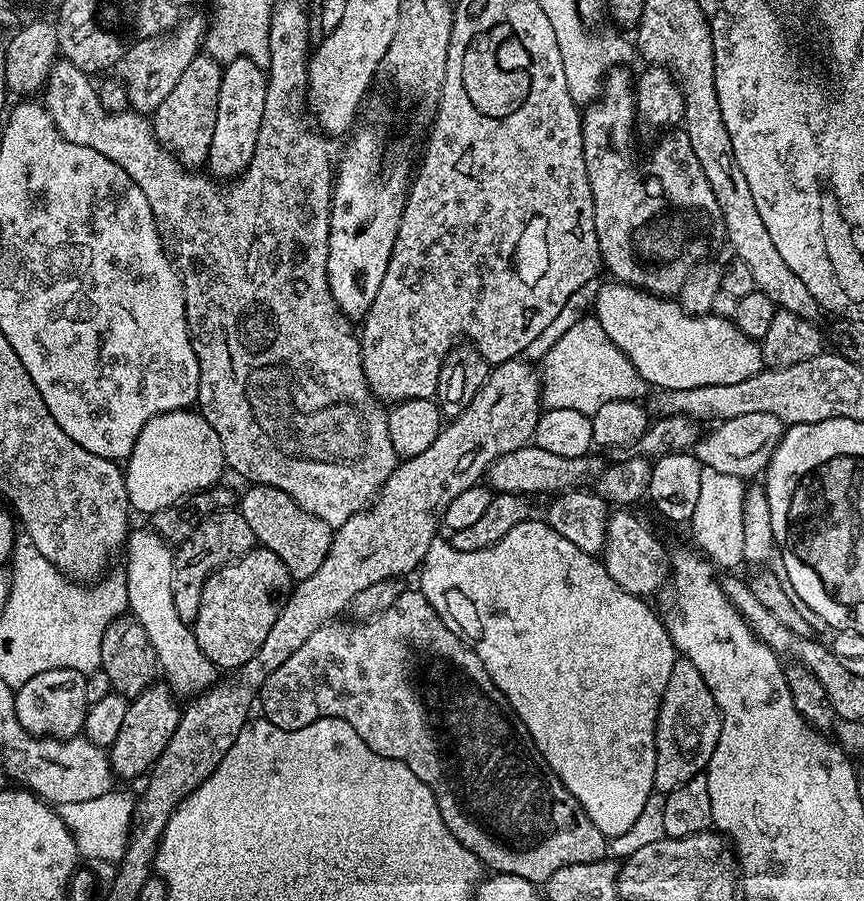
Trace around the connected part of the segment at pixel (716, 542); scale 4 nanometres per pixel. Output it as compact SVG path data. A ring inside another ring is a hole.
M704 467L701 477L701 493L690 521L692 534L700 546L699 551L715 565L722 565L730 570L732 566L743 563L743 523L742 502L745 485L739 476L719 473L718 470Z

